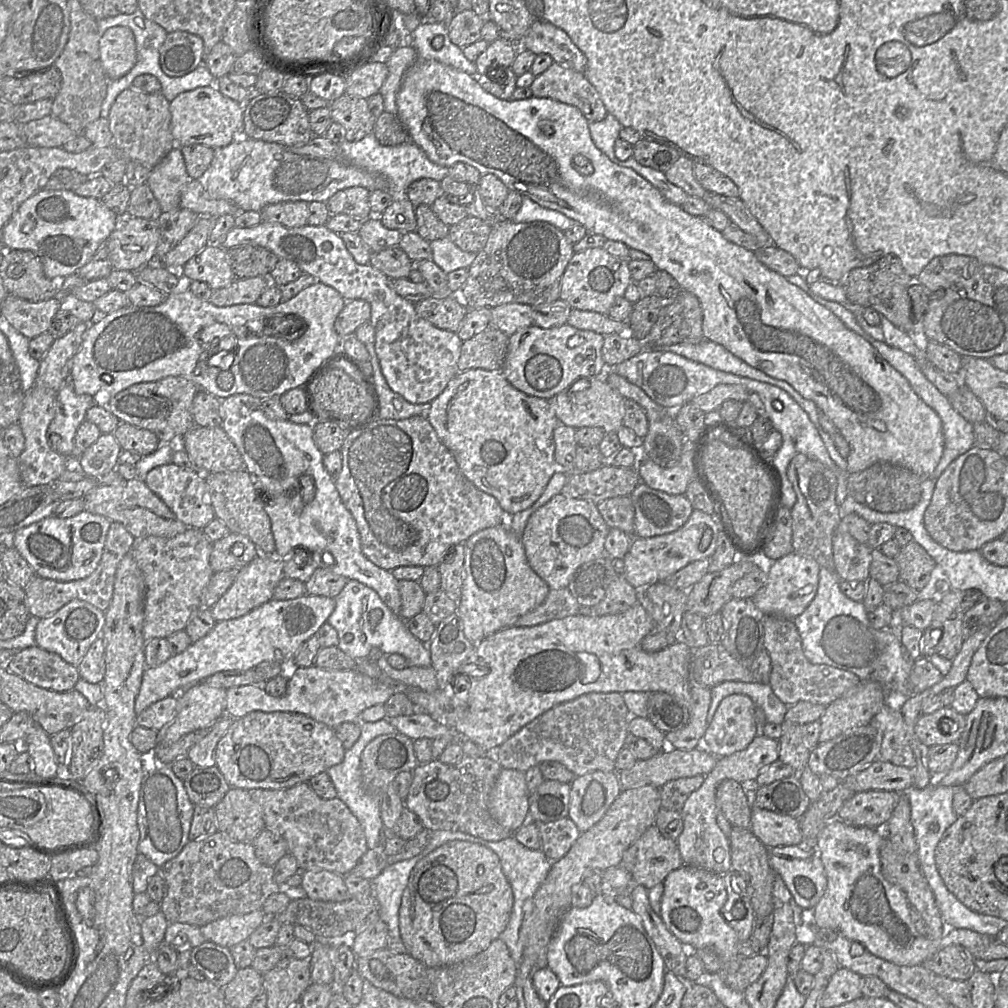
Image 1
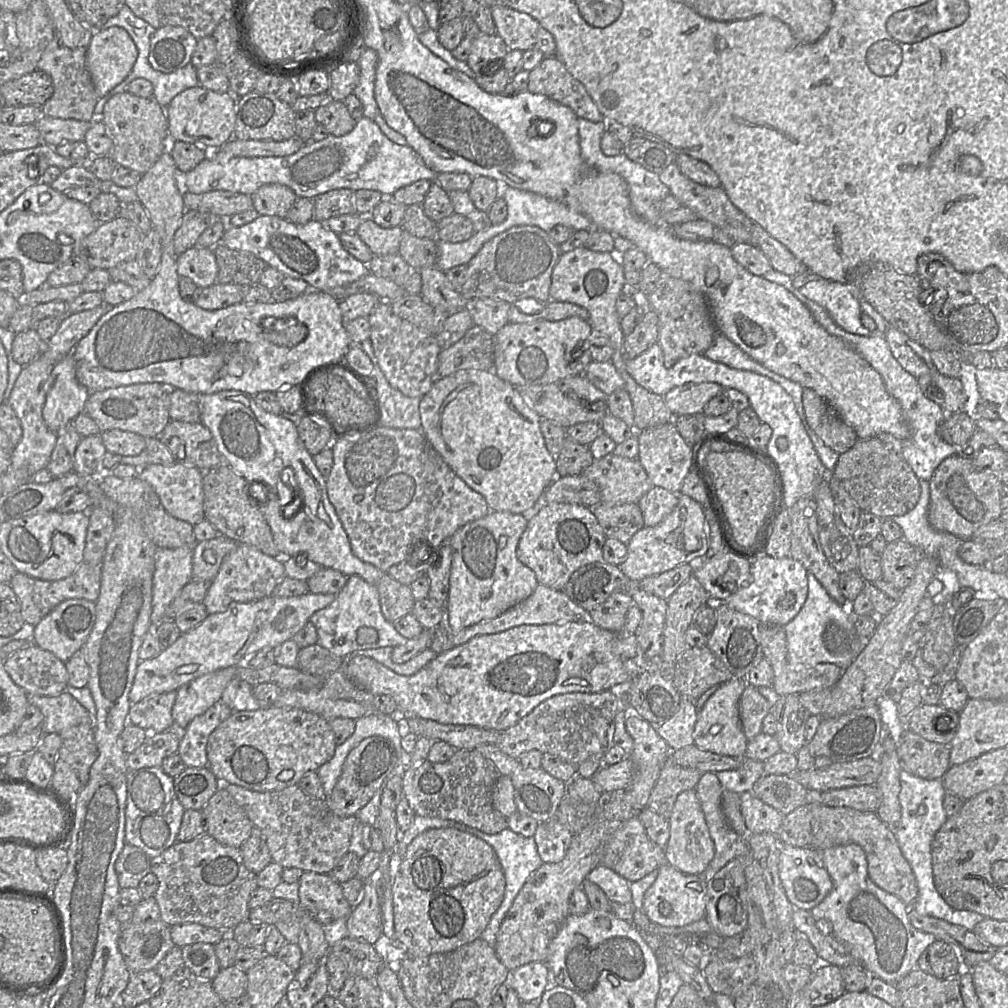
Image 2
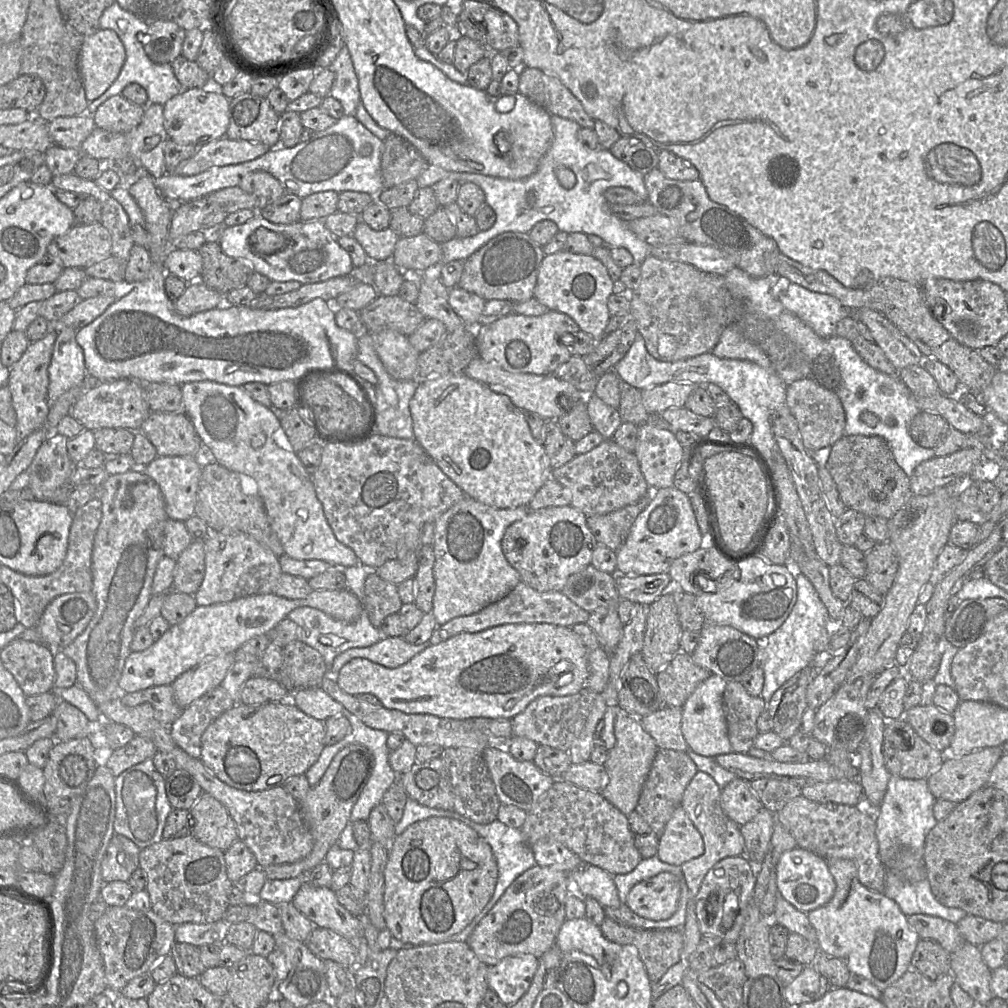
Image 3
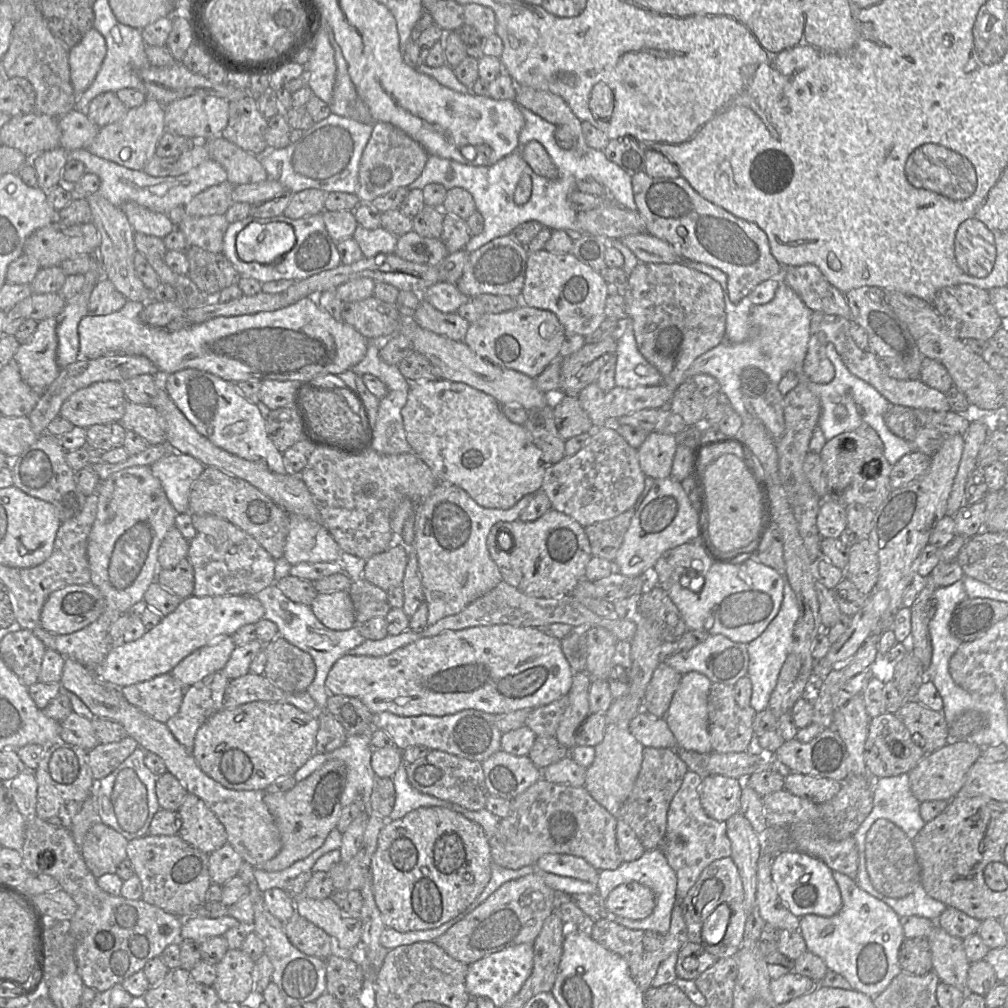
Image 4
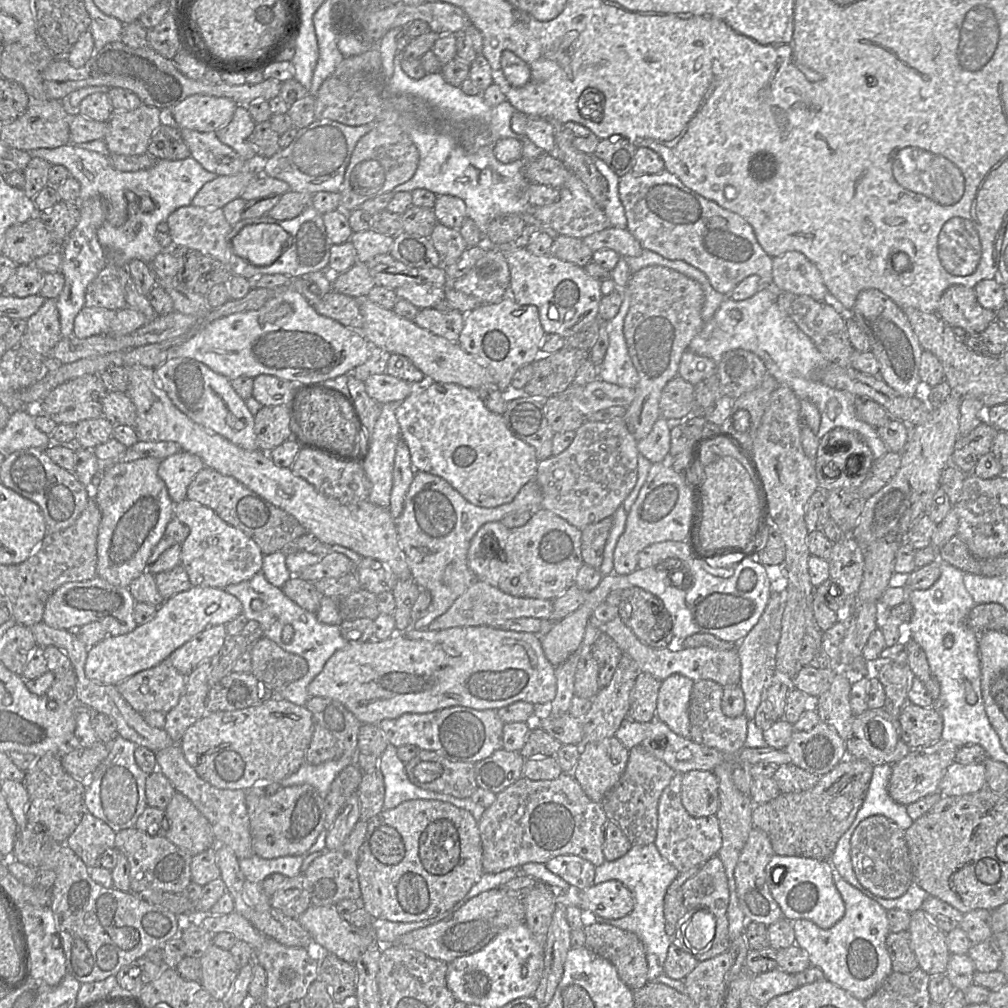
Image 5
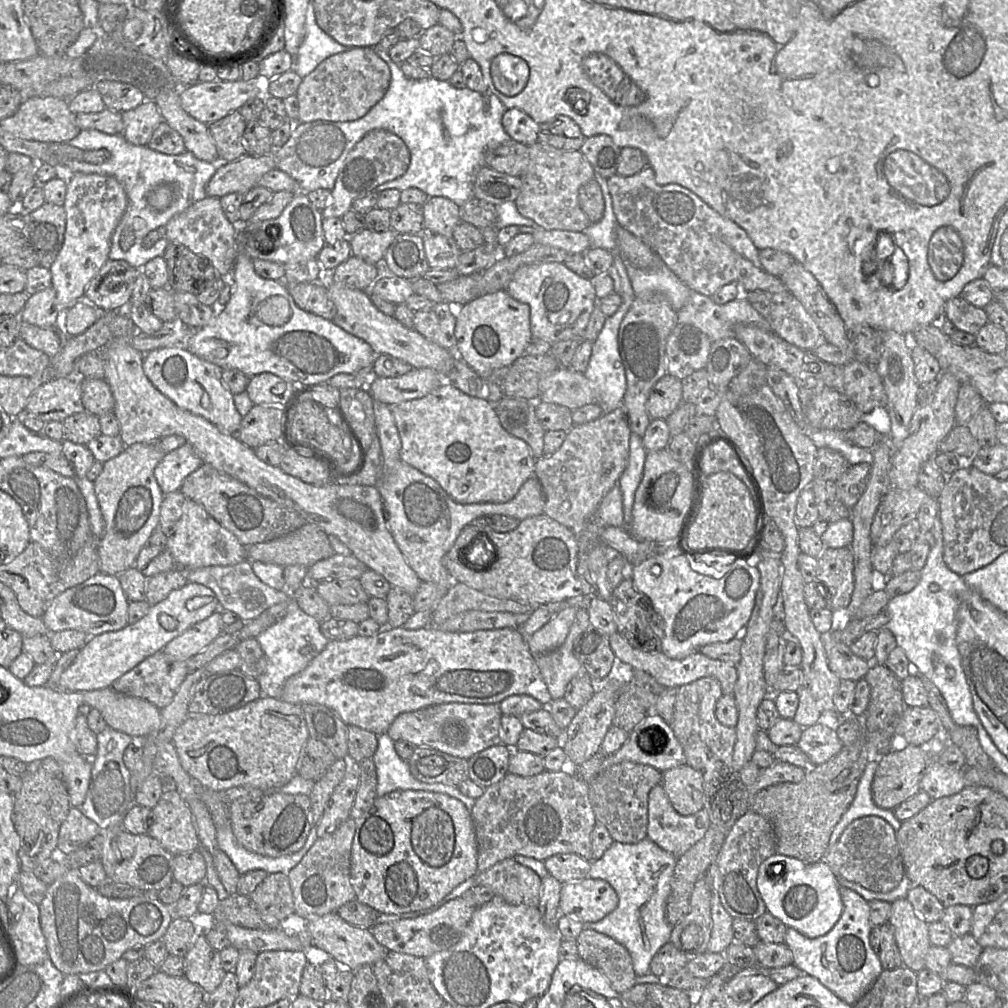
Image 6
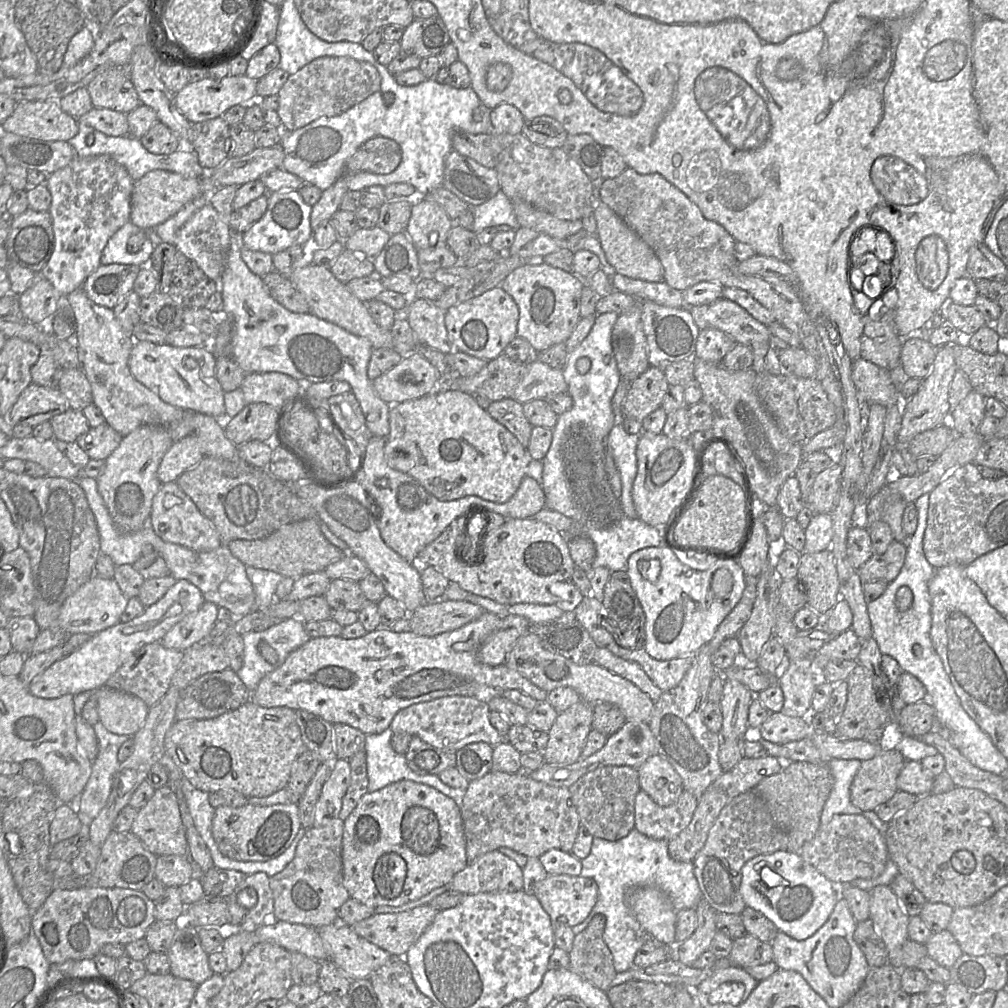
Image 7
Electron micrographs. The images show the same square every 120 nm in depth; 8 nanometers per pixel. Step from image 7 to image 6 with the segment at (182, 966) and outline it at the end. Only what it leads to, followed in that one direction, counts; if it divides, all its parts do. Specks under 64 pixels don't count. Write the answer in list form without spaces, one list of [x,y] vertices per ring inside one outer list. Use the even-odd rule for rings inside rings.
[[[205,934],[197,936],[195,943],[184,956],[184,969],[184,976],[206,994],[212,993],[226,974],[219,951],[208,943]]]

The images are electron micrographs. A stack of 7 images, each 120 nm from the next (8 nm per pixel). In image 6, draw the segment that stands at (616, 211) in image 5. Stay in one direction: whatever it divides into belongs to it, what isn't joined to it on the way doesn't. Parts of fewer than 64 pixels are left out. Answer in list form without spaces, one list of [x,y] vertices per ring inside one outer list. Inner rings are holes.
[[[595,173],[595,178],[598,181],[606,208],[606,213],[596,223],[592,223],[582,232],[588,237],[591,248],[604,248],[612,251],[617,248],[616,229],[618,224],[612,204],[612,198],[608,190],[607,178]]]

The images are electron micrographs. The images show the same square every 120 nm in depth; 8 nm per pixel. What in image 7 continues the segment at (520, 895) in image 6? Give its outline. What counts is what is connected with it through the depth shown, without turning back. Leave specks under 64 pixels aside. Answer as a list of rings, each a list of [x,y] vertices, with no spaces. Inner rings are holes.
[[[487,852],[454,875],[450,890],[463,895],[523,890],[522,868],[502,852]]]

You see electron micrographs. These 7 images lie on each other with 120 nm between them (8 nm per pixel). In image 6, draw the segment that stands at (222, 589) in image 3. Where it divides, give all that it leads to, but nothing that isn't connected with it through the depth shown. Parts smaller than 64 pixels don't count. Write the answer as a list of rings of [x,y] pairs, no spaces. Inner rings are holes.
[[[180,490],[164,495],[160,506],[159,527],[167,537],[166,548],[182,570],[208,566],[231,566],[247,560],[245,546],[220,525],[201,505]]]

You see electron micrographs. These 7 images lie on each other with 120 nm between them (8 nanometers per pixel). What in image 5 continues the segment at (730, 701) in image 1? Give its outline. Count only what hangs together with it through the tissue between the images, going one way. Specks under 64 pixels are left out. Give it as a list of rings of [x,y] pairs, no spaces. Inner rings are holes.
[[[673,674],[661,682],[657,698],[656,718],[685,739],[690,739],[688,709],[693,684],[690,678]]]

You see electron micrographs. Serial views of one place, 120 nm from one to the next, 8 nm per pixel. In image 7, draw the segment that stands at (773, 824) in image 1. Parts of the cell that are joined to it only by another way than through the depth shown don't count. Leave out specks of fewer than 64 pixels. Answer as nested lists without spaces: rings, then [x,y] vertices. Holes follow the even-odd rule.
[[[659,755],[650,756],[637,770],[641,791],[646,792],[660,806],[671,806],[684,791],[683,782],[679,774],[665,758]]]

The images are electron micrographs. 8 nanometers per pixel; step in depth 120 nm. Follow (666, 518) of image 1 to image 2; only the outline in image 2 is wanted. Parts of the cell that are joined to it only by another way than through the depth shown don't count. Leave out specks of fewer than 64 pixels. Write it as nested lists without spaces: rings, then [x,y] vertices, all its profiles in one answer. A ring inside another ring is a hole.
[[[652,487],[638,501],[644,525],[652,527],[659,524],[676,507],[679,495],[671,493],[661,487]]]

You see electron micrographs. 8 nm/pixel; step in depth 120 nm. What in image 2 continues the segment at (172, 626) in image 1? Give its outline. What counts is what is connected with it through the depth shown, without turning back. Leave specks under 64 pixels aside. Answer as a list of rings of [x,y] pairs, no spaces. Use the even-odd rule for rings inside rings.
[[[193,547],[157,548],[153,575],[152,626],[165,619],[168,606],[184,586],[193,580]]]

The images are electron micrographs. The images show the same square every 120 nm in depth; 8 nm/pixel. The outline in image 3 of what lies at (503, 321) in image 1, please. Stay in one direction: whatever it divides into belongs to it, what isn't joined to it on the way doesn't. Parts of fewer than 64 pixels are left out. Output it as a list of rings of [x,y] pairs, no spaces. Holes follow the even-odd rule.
[[[459,286],[448,289],[448,302],[467,327],[476,328],[486,300]]]

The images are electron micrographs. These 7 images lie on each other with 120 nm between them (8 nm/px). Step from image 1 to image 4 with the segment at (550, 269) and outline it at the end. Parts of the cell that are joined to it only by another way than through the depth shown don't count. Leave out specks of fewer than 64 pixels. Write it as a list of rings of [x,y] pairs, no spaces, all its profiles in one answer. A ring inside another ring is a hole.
[[[505,235],[493,239],[469,254],[465,270],[455,284],[463,294],[471,298],[482,294],[520,297],[529,255],[525,245],[519,243],[512,235]]]

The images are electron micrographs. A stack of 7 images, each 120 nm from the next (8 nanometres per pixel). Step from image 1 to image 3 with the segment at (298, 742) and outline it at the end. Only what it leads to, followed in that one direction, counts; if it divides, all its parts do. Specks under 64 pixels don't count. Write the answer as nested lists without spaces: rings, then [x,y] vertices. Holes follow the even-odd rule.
[[[291,701],[235,704],[202,734],[200,760],[214,776],[233,788],[247,792],[269,790],[306,773],[325,747],[325,733],[324,721],[307,715]]]

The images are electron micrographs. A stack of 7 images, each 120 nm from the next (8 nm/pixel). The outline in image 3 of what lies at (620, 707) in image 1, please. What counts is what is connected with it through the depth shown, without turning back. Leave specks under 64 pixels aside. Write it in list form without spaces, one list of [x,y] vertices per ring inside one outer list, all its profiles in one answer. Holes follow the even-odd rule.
[[[581,689],[575,694],[566,696],[540,696],[532,701],[521,713],[511,719],[512,736],[525,737],[533,740],[538,745],[546,745],[568,752],[584,729],[586,735],[589,736],[592,736],[595,729],[597,729],[597,734],[600,736],[606,709],[607,705],[602,694],[593,689],[590,689],[589,693],[583,692]]]

